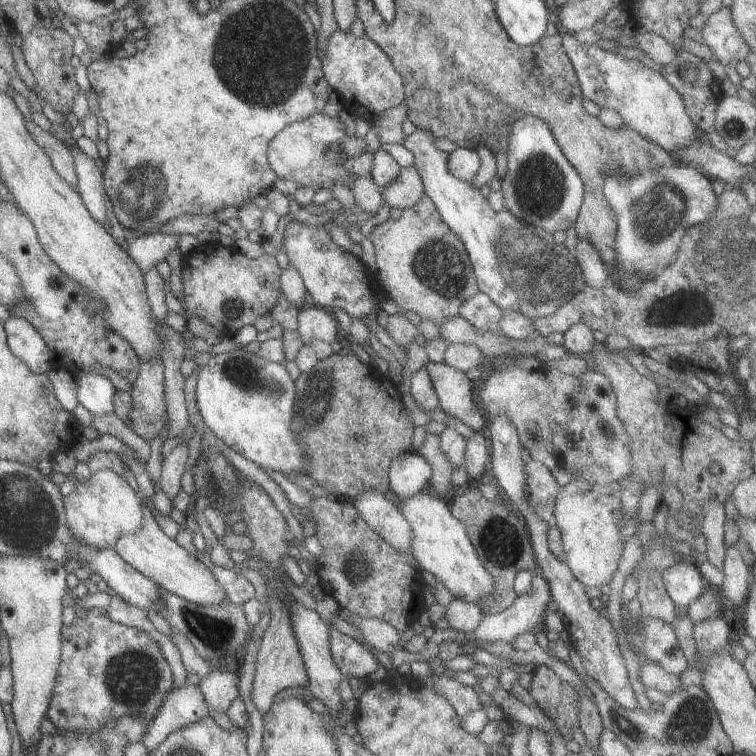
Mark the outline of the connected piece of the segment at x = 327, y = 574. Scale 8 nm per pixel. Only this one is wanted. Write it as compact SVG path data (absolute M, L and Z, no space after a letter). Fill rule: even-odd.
M313 498L307 504L309 508L309 520L315 524L315 538L321 546L321 554L315 562L317 570L317 578L319 578L319 586L323 590L323 594L327 598L333 598L337 606L347 608L351 612L357 612L361 616L369 616L369 618L377 618L387 622L391 628L397 630L397 634L403 634L407 628L411 628L419 616L425 612L423 596L423 578L421 578L421 570L413 568L413 558L409 556L409 552L405 550L397 550L395 546L387 544L385 540L381 540L379 534L375 534L371 528L365 526L365 522L357 516L355 508L351 506L351 502L345 500L327 500L327 498Z

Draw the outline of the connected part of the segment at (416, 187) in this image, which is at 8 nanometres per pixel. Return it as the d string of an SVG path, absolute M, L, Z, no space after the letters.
M407 166L401 168L401 172L397 174L397 180L393 180L391 184L387 184L383 188L383 204L391 206L391 208L411 208L413 204L417 204L417 200L421 200L423 194L423 182L421 176L417 172L415 166Z

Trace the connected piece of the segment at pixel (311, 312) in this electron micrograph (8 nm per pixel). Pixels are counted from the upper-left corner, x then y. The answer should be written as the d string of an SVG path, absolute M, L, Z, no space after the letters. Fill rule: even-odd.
M303 306L297 314L297 328L295 334L299 336L301 344L311 346L311 342L325 342L333 344L337 340L339 324L335 322L333 314L329 310L317 308L317 306Z

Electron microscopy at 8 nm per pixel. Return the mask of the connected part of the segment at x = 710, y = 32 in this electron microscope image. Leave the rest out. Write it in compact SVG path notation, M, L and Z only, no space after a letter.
M719 8L717 12L709 14L699 28L701 46L707 46L711 52L711 60L717 60L723 68L741 62L751 50L743 42L743 36L731 24L729 10Z

